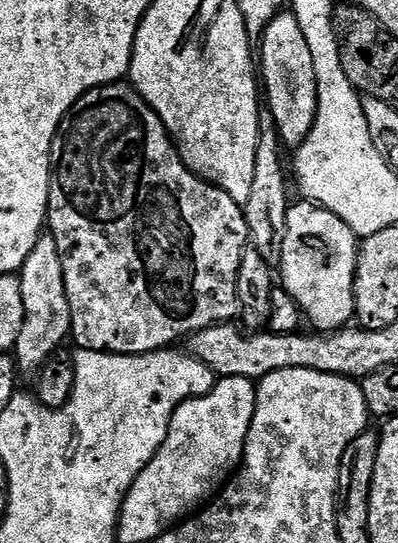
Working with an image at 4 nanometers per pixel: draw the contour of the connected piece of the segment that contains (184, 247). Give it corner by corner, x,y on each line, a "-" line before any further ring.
118,81
116,83
106,83
104,87
96,87
91,89
83,98
69,110
64,121
61,123
61,130
53,139
53,148
49,154
49,213
47,216
47,231
52,235
55,245
59,245
59,261
63,261
63,281
67,289
67,301
71,309
71,325
69,326
71,332
72,342
77,342
76,345
83,351
106,351
112,355
142,355
143,353
151,353
152,351
164,351
172,348
177,343
184,340
190,335
194,335
196,331
207,329
216,323
227,323
238,318
239,312
237,310
237,278
239,277
239,265
243,253
247,250
247,244
250,242
249,230
247,229
247,221
245,220
245,212
242,204
231,201
231,197
227,197
227,193
223,193
223,189
219,189
215,185
211,185
205,179
200,179
198,175
187,169
187,165
181,159
177,147
173,144
172,139
169,138
167,129
163,125
163,121
159,121
159,117
154,111
149,108
147,101
143,101
143,97
138,91
133,90
132,86
126,85
124,82

